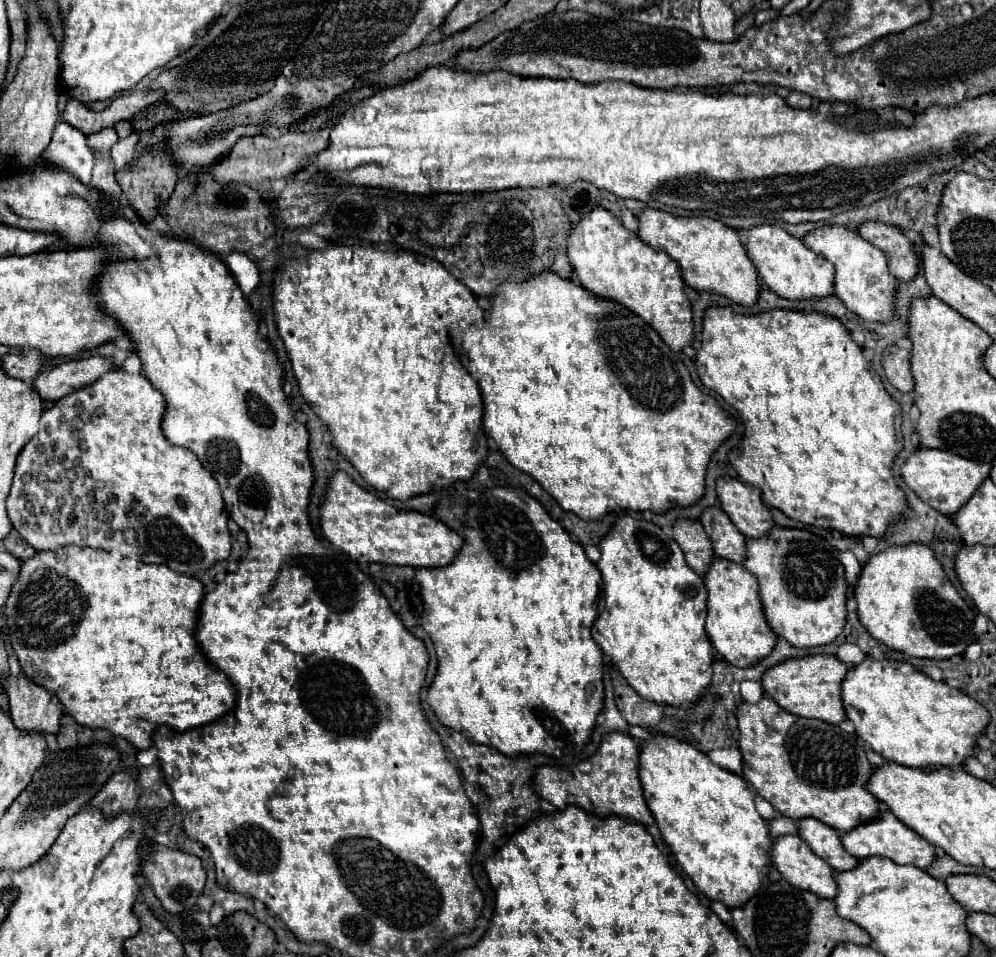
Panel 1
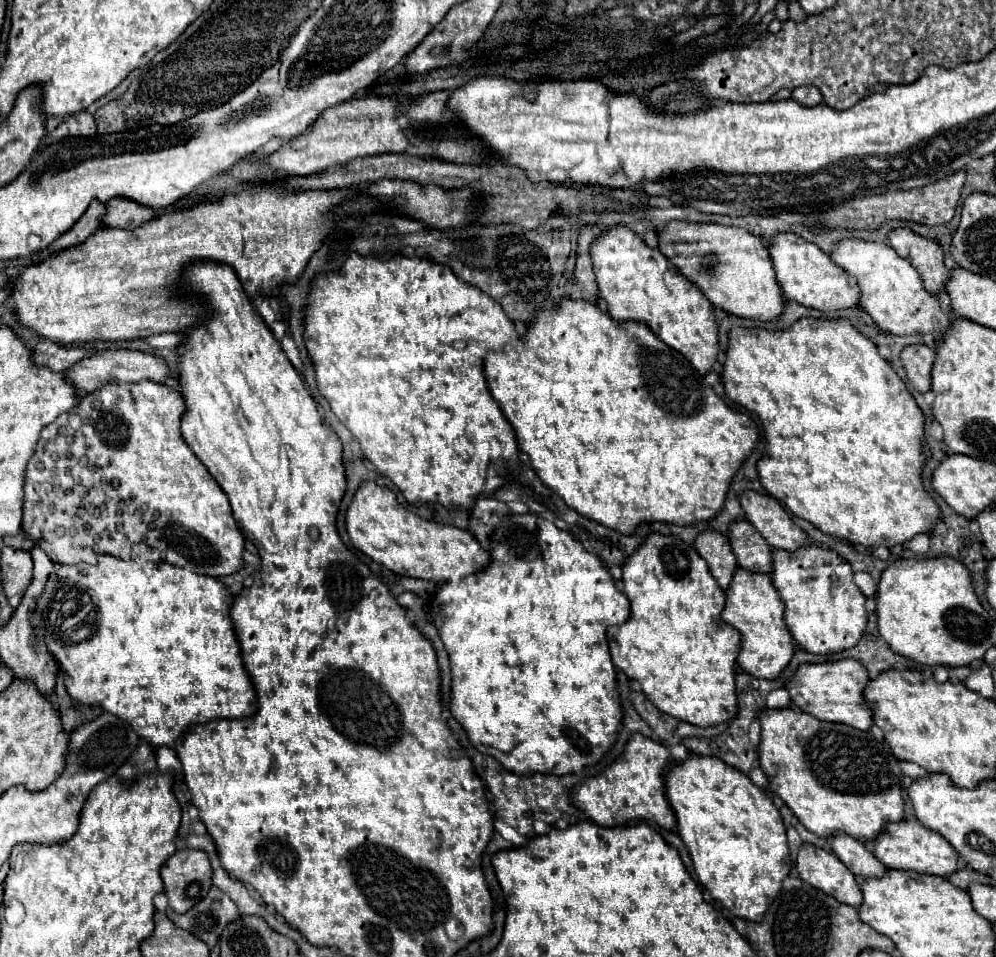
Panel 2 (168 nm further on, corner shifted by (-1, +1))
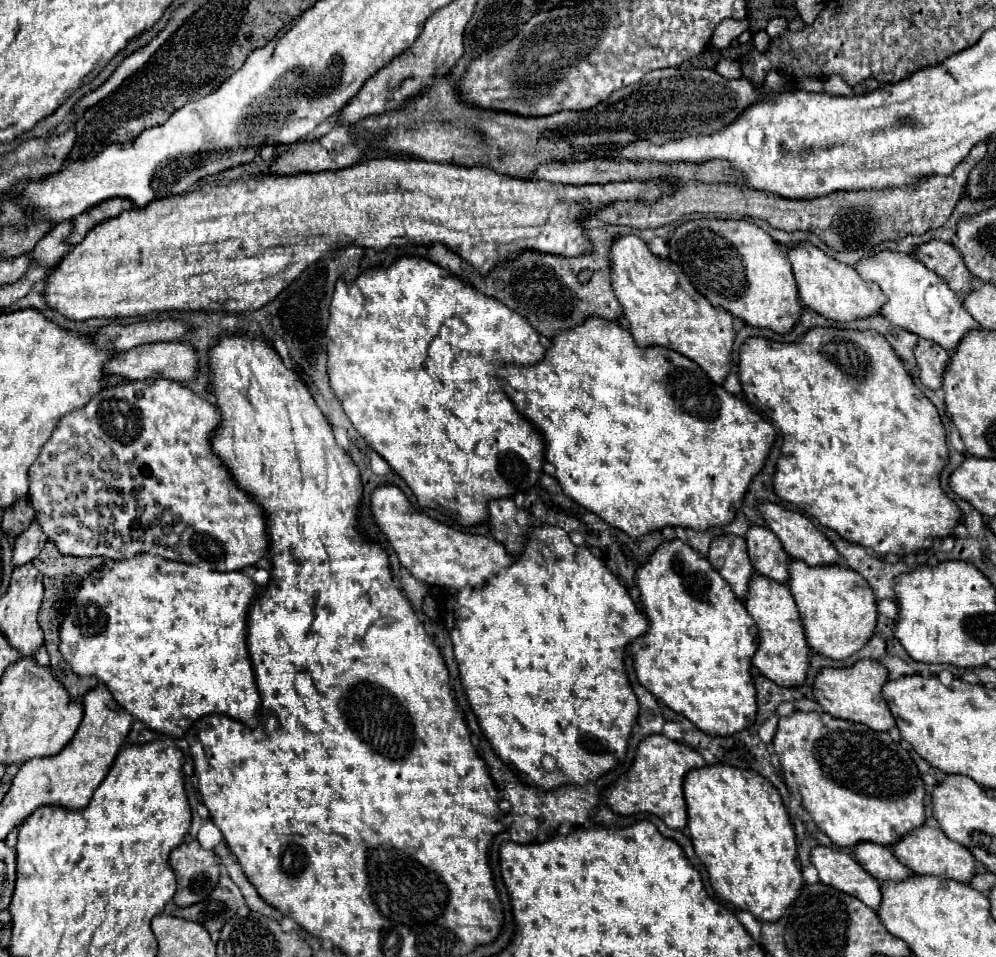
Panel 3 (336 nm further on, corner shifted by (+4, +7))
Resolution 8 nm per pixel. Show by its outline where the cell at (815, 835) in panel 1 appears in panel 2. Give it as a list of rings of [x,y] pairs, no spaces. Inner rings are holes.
[[[833,836],[831,840],[833,854],[855,874],[861,878],[883,878],[887,866],[877,862],[873,852],[861,842],[851,836]]]

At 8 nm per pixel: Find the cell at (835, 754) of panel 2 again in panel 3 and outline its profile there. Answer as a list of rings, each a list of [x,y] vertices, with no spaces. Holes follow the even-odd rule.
[[[796,710],[796,712],[792,712],[790,716],[780,716],[780,718],[778,718],[778,728],[776,728],[772,746],[774,746],[774,752],[776,752],[778,760],[780,760],[782,776],[784,776],[784,782],[786,782],[788,790],[790,790],[792,794],[800,794],[800,798],[802,798],[802,808],[804,808],[804,810],[808,812],[808,816],[814,820],[816,828],[818,828],[820,832],[824,832],[836,846],[854,846],[854,844],[858,844],[858,842],[876,842],[876,844],[882,844],[882,846],[890,846],[892,842],[900,840],[900,836],[904,836],[904,834],[910,832],[912,828],[922,826],[924,820],[926,820],[926,814],[924,814],[926,792],[924,792],[924,782],[922,782],[922,778],[920,778],[920,772],[918,772],[916,764],[912,762],[908,748],[902,746],[900,742],[894,742],[888,732],[876,732],[876,730],[870,730],[868,726],[864,726],[864,724],[854,724],[854,722],[848,722],[848,720],[832,718],[832,716],[828,716],[826,712],[800,712],[800,710]]]

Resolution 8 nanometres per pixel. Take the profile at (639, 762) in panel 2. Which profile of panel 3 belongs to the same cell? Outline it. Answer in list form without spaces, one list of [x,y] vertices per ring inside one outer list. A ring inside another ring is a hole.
[[[652,734],[644,738],[636,750],[634,762],[626,772],[626,778],[630,782],[628,792],[604,792],[604,802],[612,812],[620,816],[630,816],[638,812],[648,812],[664,820],[668,828],[684,828],[686,826],[686,802],[682,792],[682,782],[686,772],[692,768],[704,766],[706,760],[690,746],[680,744],[676,740],[668,740],[662,734]]]

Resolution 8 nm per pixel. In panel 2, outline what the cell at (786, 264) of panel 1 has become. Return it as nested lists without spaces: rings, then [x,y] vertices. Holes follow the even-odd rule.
[[[775,234],[771,238],[769,254],[775,264],[777,280],[787,300],[799,302],[803,306],[809,306],[821,312],[859,308],[861,288],[857,284],[857,278],[853,278],[843,268],[839,268],[825,252],[819,250],[817,244],[807,242],[797,234]]]

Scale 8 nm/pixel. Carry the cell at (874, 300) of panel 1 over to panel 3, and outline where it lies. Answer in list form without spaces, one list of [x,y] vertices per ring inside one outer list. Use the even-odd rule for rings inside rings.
[[[880,250],[874,256],[858,260],[854,270],[864,280],[870,280],[882,288],[888,300],[880,308],[880,314],[888,322],[908,332],[914,332],[918,338],[934,340],[948,352],[954,352],[954,348],[958,346],[960,338],[966,332],[980,328],[980,324],[964,310],[962,298],[956,292],[952,292],[942,278],[938,278],[932,270],[928,270],[924,264],[920,264],[910,254]]]

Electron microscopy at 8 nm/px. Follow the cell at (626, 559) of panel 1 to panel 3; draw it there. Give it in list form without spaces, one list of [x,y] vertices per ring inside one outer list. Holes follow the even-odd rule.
[[[670,540],[670,542],[662,542],[652,554],[650,558],[636,570],[634,574],[634,582],[640,590],[640,602],[642,602],[642,608],[644,608],[644,614],[648,618],[648,632],[638,636],[636,640],[630,642],[630,646],[626,648],[626,652],[632,656],[632,664],[634,664],[634,670],[636,670],[636,678],[638,682],[650,690],[658,700],[662,700],[668,708],[672,708],[674,712],[686,716],[696,728],[700,728],[702,732],[706,734],[720,734],[720,736],[732,736],[748,726],[754,724],[754,718],[756,718],[756,700],[754,700],[754,684],[752,684],[752,676],[750,676],[750,658],[752,654],[756,652],[758,648],[758,632],[756,632],[756,626],[752,622],[752,618],[746,614],[744,610],[744,604],[734,596],[734,592],[730,590],[730,586],[726,584],[726,580],[722,576],[718,576],[716,570],[712,570],[710,562],[700,554],[696,552],[690,544],[682,542],[682,540]]]

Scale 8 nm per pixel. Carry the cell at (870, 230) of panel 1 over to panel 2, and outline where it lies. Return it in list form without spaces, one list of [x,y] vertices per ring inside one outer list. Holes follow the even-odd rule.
[[[897,228],[889,234],[889,246],[919,270],[925,288],[931,294],[945,292],[951,268],[945,264],[943,248],[939,242],[917,236],[907,228]]]

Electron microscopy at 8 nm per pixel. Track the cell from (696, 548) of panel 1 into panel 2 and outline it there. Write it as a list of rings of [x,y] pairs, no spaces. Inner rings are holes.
[[[707,530],[697,536],[695,550],[701,554],[701,558],[705,558],[707,566],[709,566],[713,578],[719,582],[719,586],[723,590],[727,590],[733,580],[735,570],[739,568],[727,536],[723,536],[721,532],[715,532],[715,530]]]

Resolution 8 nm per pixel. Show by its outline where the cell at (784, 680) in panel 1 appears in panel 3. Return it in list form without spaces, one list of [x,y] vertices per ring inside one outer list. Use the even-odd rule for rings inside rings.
[[[858,660],[846,668],[822,668],[812,684],[812,694],[816,704],[830,716],[844,718],[850,722],[866,724],[872,730],[890,730],[894,718],[888,710],[886,700],[882,698],[882,686],[888,680],[888,670],[876,660]]]

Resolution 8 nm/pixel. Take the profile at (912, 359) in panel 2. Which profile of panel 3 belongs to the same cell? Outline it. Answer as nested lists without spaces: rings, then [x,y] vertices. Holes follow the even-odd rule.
[[[918,340],[914,348],[914,358],[920,370],[920,382],[926,388],[932,388],[932,390],[940,388],[940,376],[946,368],[948,356],[950,354],[944,348],[940,348],[940,344],[932,340]]]

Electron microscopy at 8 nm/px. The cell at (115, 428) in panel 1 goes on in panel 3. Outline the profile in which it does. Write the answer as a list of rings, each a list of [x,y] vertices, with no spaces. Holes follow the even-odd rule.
[[[146,378],[146,380],[134,380],[134,382],[104,388],[90,400],[86,408],[68,412],[64,418],[58,420],[52,436],[40,448],[38,458],[30,466],[28,500],[34,508],[36,522],[40,524],[48,540],[52,540],[64,556],[98,556],[106,560],[122,560],[134,554],[148,552],[148,554],[162,556],[168,560],[178,560],[178,562],[186,562],[186,564],[194,564],[194,566],[202,566],[210,570],[220,570],[220,572],[242,570],[242,568],[254,566],[266,554],[266,548],[268,548],[266,524],[264,524],[262,510],[256,508],[256,504],[240,488],[236,488],[230,474],[224,470],[224,464],[216,460],[216,456],[210,450],[210,436],[212,436],[212,430],[218,426],[218,422],[220,422],[220,414],[216,412],[210,400],[206,398],[202,400],[192,390],[166,378]]]

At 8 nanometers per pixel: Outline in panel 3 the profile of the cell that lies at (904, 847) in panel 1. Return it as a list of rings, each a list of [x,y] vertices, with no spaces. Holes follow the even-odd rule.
[[[928,822],[922,824],[920,828],[914,828],[906,836],[902,836],[890,848],[892,848],[894,856],[902,864],[908,864],[908,868],[912,868],[912,872],[916,872],[916,874],[930,874],[930,876],[950,878],[956,882],[970,882],[970,878],[976,872],[974,870],[974,862],[976,862],[974,856],[958,842],[952,842],[950,838],[946,838],[946,834],[938,826],[928,824]]]

